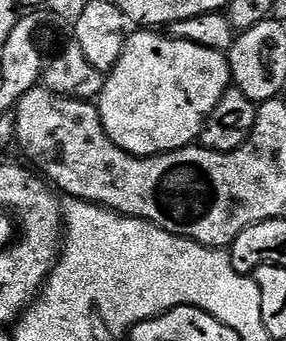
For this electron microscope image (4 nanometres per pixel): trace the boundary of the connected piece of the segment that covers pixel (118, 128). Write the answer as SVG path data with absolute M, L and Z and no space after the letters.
M150 28L137 32L139 34L131 33L127 37L120 60L106 74L98 115L104 132L121 150L137 158L151 158L154 154L166 154L169 150L191 145L201 135L206 117L212 108L216 108L220 96L231 89L230 60L223 51L172 38L166 32L155 32Z

